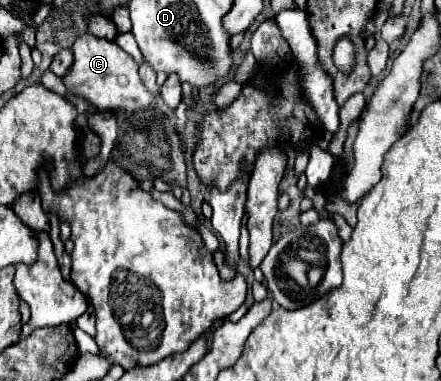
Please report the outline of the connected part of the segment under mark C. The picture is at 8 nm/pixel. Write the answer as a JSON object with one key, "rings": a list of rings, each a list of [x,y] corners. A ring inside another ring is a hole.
{"rings":[[[86,32],[72,44],[72,54],[74,54],[74,64],[62,76],[62,82],[68,94],[84,98],[94,110],[102,112],[112,108],[124,108],[128,112],[134,112],[158,104],[158,96],[152,96],[152,92],[144,88],[134,58],[130,56],[130,64],[128,64],[128,54],[122,48],[118,48],[116,42]]]}

